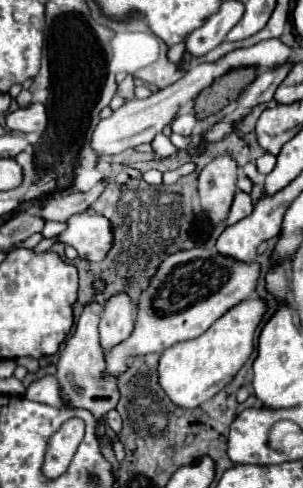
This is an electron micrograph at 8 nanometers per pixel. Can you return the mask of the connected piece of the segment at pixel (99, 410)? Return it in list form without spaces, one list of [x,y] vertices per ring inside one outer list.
[[[90,301],[84,305],[82,315],[76,319],[74,333],[64,341],[64,347],[58,355],[58,381],[62,387],[62,393],[70,399],[72,407],[88,409],[96,419],[102,419],[110,409],[118,403],[118,387],[114,377],[104,377],[104,349],[100,347],[100,335],[98,335],[98,323],[100,323],[102,305],[96,301]]]

